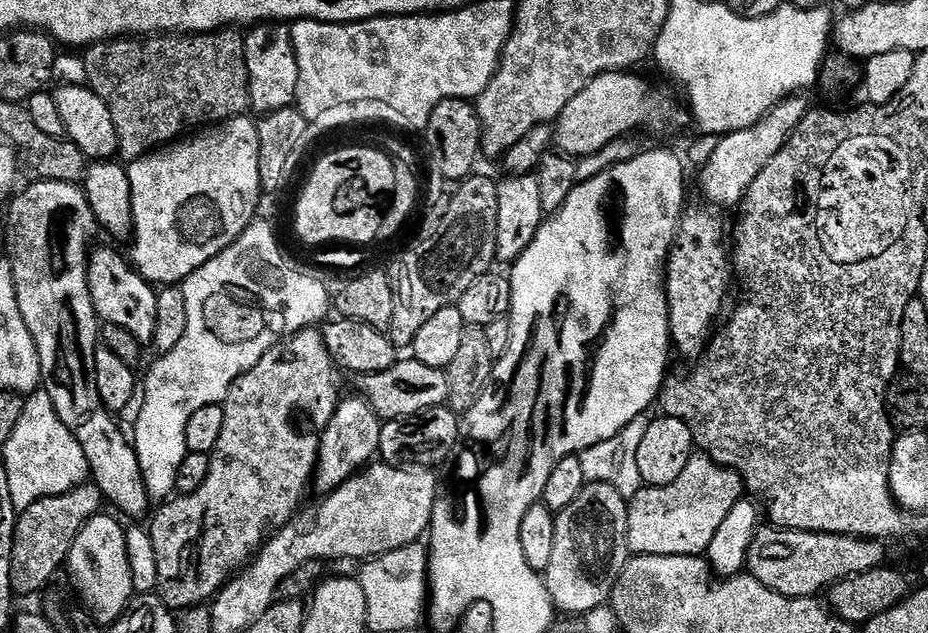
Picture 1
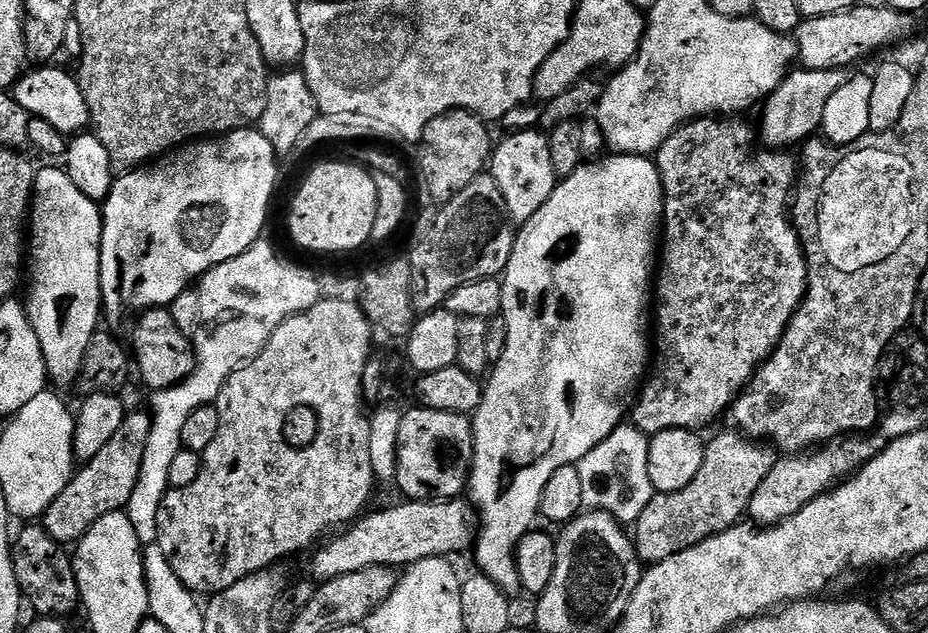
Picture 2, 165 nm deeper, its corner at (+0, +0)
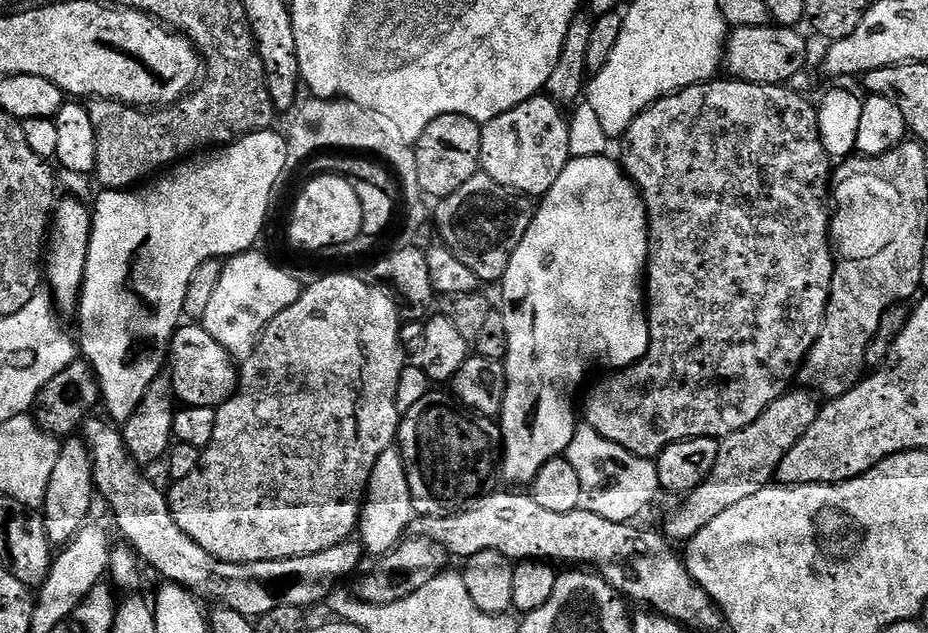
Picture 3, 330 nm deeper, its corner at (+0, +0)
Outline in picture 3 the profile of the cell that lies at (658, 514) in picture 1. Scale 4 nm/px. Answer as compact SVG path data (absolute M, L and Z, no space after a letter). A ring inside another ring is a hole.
M796 391L785 392L769 408L762 410L762 414L754 418L750 426L720 440L718 462L714 462L714 470L710 470L706 482L683 497L684 505L662 527L663 535L669 541L693 540L698 530L710 526L710 522L714 522L718 514L730 510L730 506L742 502L742 498L758 494L758 490L769 487L776 480L776 471L782 458L786 458L794 442L798 442L798 438L802 438L802 434L810 430L810 425L814 423L814 418L818 418L822 407L821 401L811 391Z

